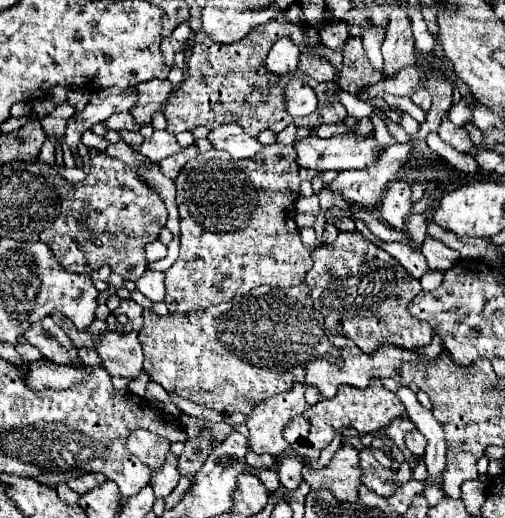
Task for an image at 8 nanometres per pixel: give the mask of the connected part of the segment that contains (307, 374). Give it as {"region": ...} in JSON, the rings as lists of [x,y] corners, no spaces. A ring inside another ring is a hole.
{"region":[[[305,284],[293,288],[261,286],[253,292],[235,296],[229,302],[189,314],[175,312],[167,316],[157,316],[155,312],[145,310],[145,324],[139,332],[139,342],[145,354],[143,370],[153,382],[161,384],[167,392],[173,392],[205,408],[213,408],[221,414],[241,412],[245,416],[249,416],[249,412],[253,412],[253,408],[261,400],[289,390],[295,382],[313,384],[321,390],[323,398],[333,398],[337,386],[341,384],[365,388],[373,378],[395,378],[399,374],[397,368],[401,364],[425,366],[435,360],[415,350],[405,350],[391,344],[377,348],[371,356],[363,354],[349,338],[325,326],[323,316],[313,308],[309,300],[309,288]]]}

